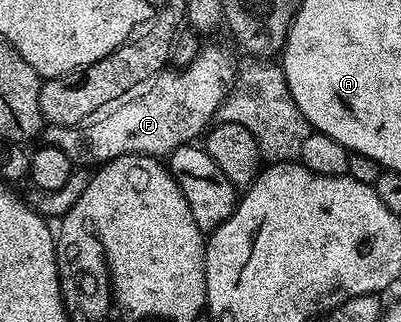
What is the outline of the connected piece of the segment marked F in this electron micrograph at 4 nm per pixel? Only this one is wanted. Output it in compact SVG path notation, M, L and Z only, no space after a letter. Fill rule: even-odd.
M205 44L190 64L165 68L164 72L148 82L143 91L85 121L83 125L48 125L43 130L43 140L66 151L76 167L99 167L122 155L163 158L178 147L193 144L213 124L218 107L227 99L228 90L236 80L237 72L238 65L237 62L232 62L230 50L223 49L220 45Z

